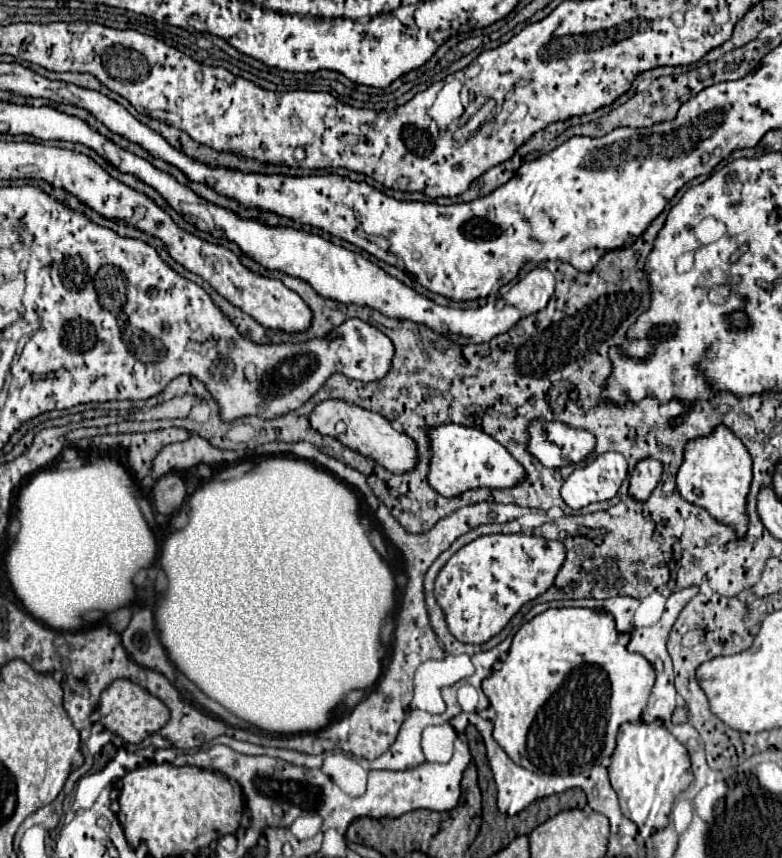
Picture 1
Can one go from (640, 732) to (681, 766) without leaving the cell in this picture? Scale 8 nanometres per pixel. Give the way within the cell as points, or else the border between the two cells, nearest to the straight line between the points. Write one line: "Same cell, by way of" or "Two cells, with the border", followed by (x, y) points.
Same cell, by way of (650, 760), (680, 759)

